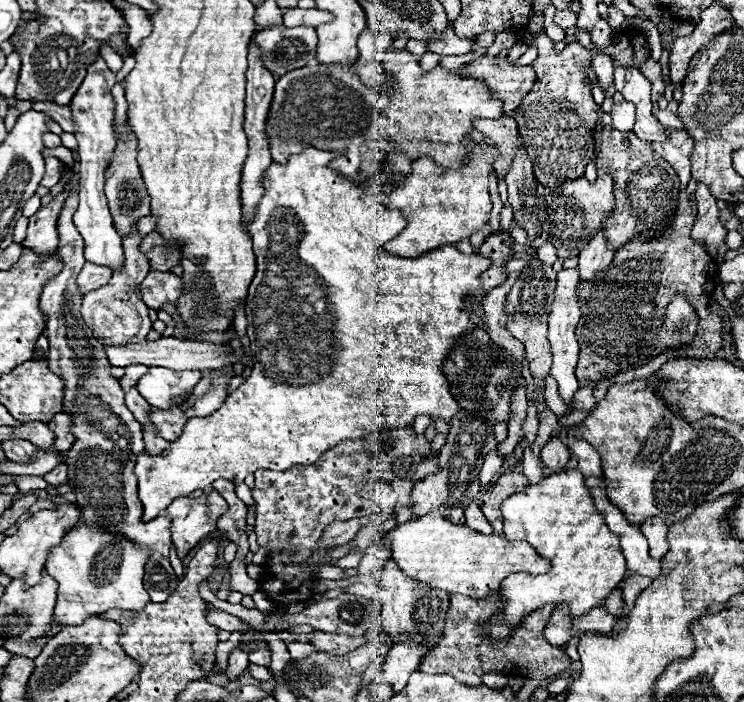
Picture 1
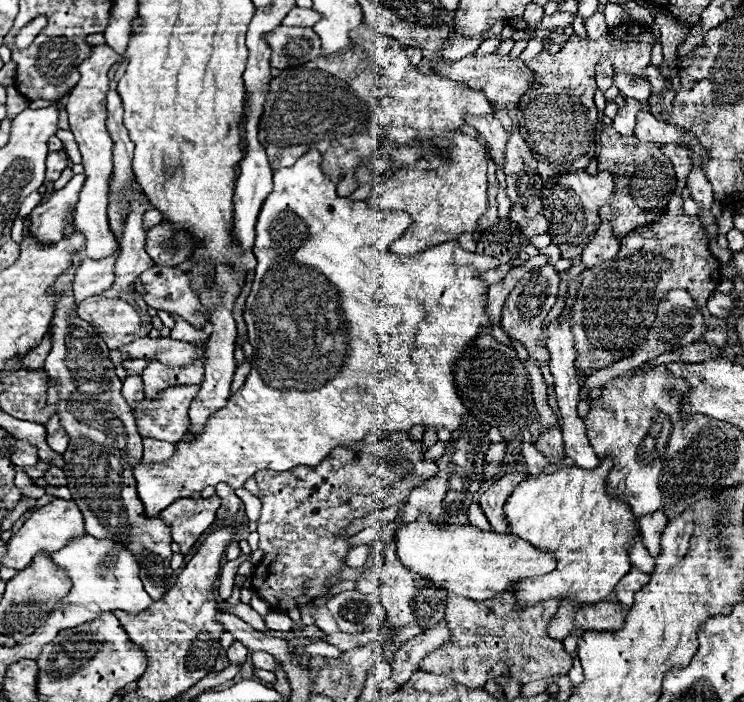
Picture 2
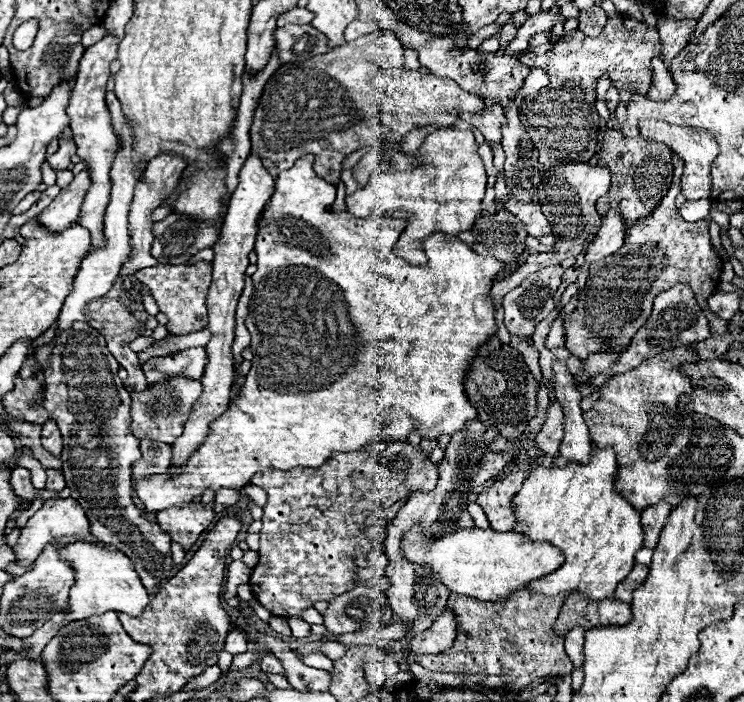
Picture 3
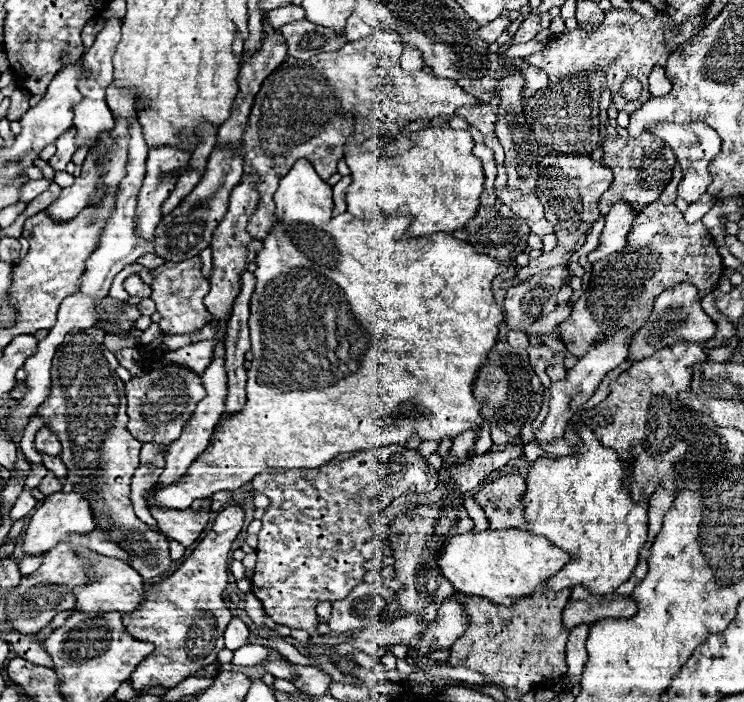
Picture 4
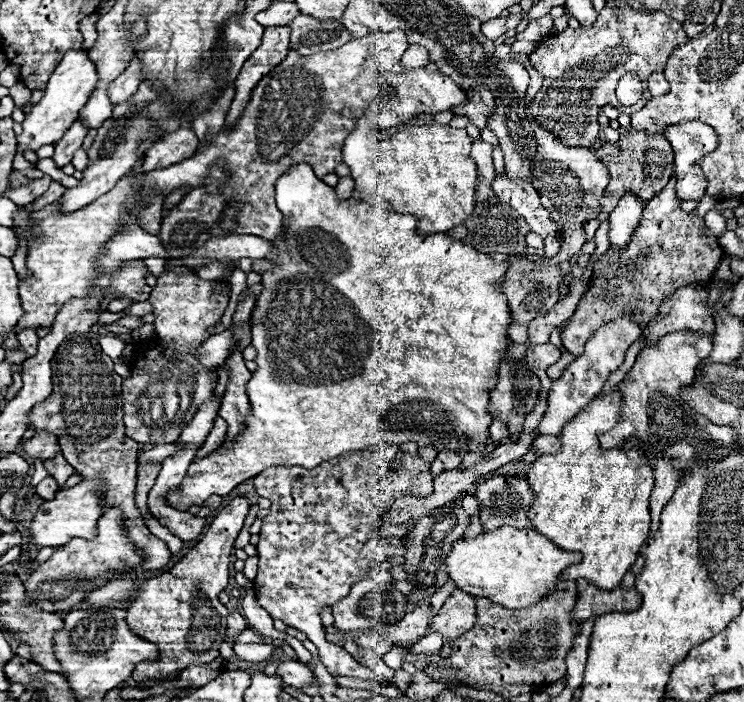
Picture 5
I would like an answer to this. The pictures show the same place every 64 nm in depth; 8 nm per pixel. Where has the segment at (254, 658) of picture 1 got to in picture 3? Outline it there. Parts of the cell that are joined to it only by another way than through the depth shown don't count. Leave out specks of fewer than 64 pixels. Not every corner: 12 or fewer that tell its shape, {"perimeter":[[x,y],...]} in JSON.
{"perimeter":[[260,654],[264,672],[282,674],[282,664],[274,654]]}

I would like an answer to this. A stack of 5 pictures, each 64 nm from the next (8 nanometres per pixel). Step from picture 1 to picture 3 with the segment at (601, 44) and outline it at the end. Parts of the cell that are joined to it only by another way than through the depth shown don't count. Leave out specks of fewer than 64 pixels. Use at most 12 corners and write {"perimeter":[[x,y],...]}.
{"perimeter":[[600,6],[580,12],[578,28],[598,36],[606,24]]}

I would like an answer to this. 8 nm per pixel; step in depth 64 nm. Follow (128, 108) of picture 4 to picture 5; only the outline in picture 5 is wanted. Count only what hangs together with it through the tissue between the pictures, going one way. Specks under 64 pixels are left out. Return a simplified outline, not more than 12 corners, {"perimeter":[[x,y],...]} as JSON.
{"perimeter":[[140,62],[130,66],[108,88],[112,106],[138,92]]}

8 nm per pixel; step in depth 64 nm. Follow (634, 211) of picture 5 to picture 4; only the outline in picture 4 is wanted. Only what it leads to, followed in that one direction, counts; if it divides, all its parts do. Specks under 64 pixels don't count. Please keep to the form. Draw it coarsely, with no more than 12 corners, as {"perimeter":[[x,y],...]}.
{"perimeter":[[626,202],[606,214],[588,262],[622,250],[636,214]]}

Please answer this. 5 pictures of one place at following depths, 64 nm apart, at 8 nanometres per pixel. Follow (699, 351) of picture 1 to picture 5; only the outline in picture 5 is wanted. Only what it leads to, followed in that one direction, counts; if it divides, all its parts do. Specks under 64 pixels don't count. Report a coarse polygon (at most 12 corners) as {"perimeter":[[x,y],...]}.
{"perimeter":[[676,176],[608,250],[562,344],[580,356],[626,310],[644,326],[684,284],[706,286],[724,252],[680,210]]}

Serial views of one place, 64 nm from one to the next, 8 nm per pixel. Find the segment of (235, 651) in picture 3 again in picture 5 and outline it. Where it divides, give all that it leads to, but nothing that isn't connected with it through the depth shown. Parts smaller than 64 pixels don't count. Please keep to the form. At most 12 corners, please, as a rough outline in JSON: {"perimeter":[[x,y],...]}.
{"perimeter":[[238,612],[228,616],[224,642],[236,644],[234,636],[246,630],[246,620]]}

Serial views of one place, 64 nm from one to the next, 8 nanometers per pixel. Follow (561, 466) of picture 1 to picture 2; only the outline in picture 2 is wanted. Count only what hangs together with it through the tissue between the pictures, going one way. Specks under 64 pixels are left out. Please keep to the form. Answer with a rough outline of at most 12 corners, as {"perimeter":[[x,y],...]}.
{"perimeter":[[556,424],[536,448],[558,464],[566,458],[562,430]]}

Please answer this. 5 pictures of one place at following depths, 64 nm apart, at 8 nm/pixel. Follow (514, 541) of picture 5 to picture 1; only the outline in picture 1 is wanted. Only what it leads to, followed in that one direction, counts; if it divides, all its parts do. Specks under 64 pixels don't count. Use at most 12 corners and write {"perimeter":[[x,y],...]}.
{"perimeter":[[436,516],[380,536],[416,582],[486,598],[548,572],[524,542]]}

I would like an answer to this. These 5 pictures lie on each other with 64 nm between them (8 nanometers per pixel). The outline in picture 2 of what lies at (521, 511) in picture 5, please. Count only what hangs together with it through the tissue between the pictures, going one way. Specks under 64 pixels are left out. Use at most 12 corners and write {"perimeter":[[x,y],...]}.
{"perimeter":[[512,472],[496,480],[478,500],[492,530],[506,534],[504,502],[528,478]]}

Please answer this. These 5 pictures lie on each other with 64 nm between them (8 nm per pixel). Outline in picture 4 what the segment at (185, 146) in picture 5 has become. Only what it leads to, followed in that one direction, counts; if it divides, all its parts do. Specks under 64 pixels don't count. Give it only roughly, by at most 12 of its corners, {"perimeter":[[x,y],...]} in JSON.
{"perimeter":[[148,152],[134,214],[136,234],[154,240],[160,206],[176,188],[190,152]]}

